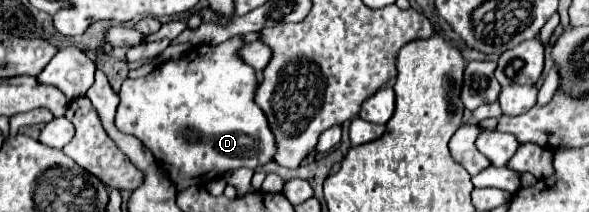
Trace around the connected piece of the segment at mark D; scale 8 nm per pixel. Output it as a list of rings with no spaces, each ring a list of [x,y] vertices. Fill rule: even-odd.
[[[234,36],[222,44],[202,44],[196,48],[196,58],[182,58],[174,62],[158,64],[148,76],[130,80],[126,78],[120,88],[120,104],[116,110],[116,126],[122,134],[136,136],[150,152],[154,160],[176,186],[176,192],[182,192],[190,186],[202,186],[214,176],[222,176],[236,168],[260,168],[274,158],[276,142],[268,128],[266,116],[258,110],[254,102],[256,74],[242,62],[236,54],[242,46],[242,38]]]

